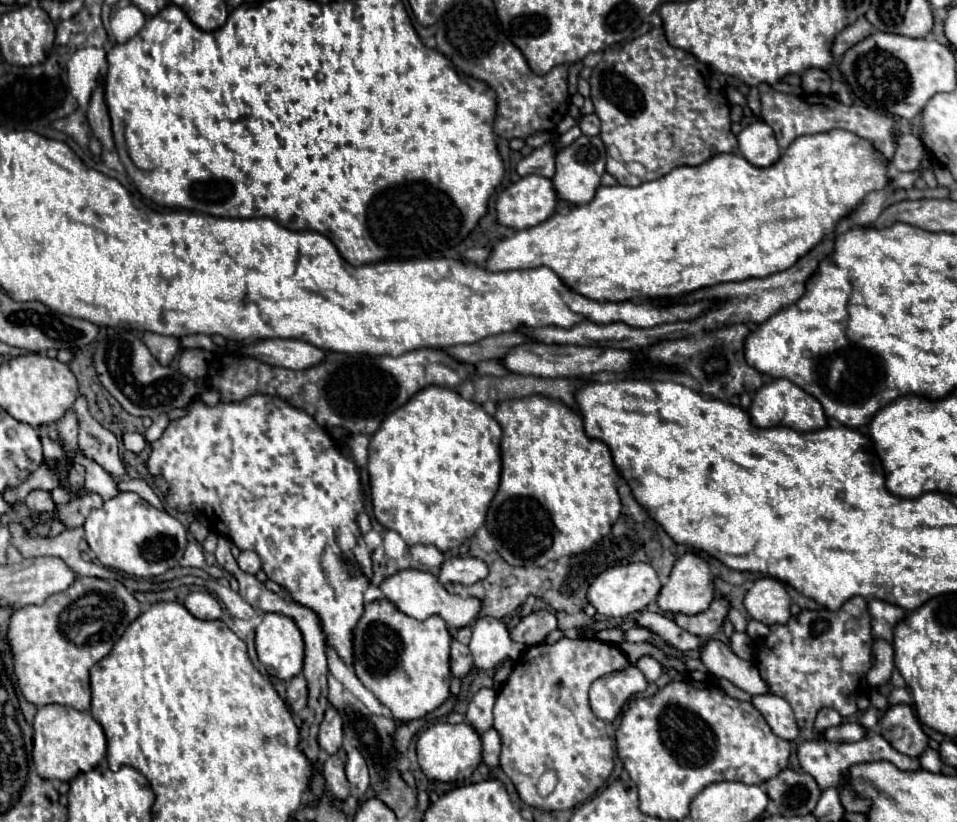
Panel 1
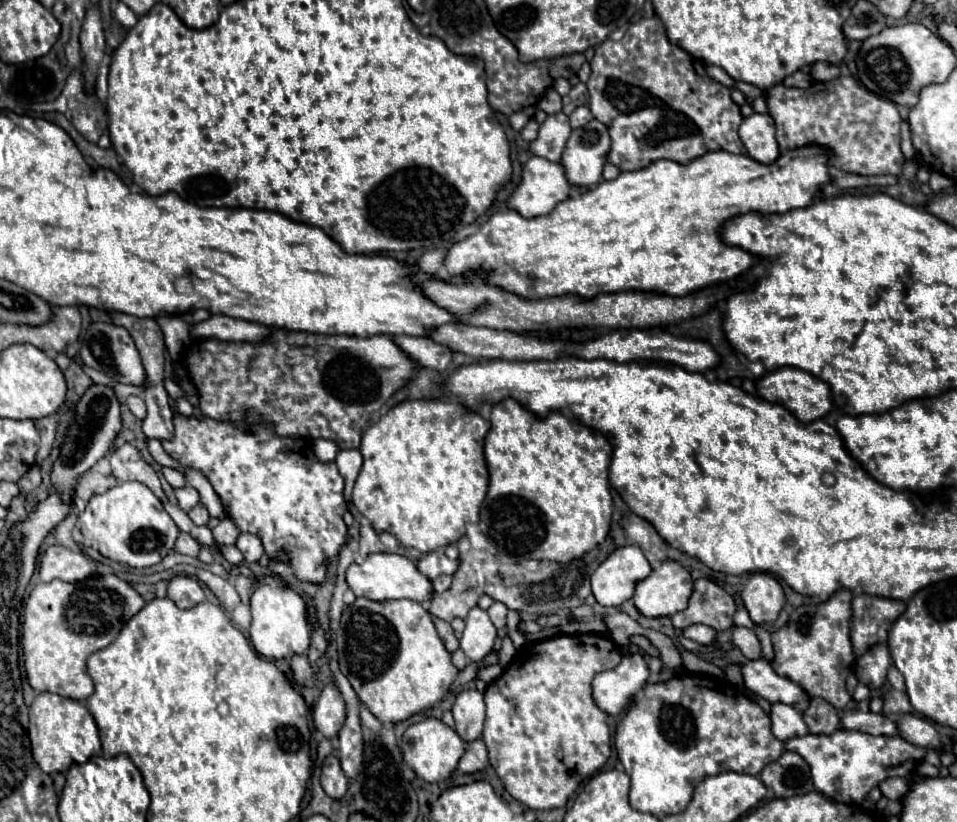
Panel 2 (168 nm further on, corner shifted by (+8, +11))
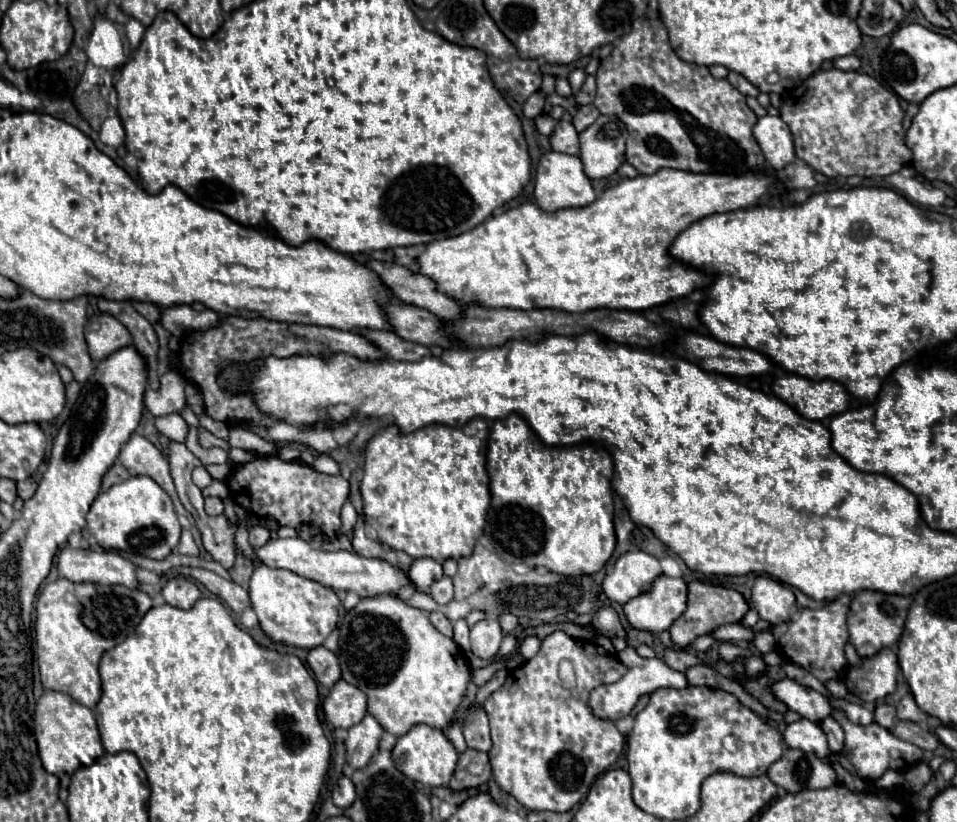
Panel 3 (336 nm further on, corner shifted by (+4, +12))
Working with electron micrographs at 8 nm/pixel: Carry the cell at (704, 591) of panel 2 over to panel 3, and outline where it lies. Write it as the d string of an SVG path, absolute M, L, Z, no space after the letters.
M690 582L688 584L688 600L686 600L686 610L684 614L670 626L670 638L674 642L676 648L684 650L688 646L692 646L692 642L698 636L710 634L714 632L718 626L730 624L730 622L740 622L744 618L744 614L748 612L748 602L744 600L744 596L732 588L724 588L724 586L714 586L714 584L706 584L706 582Z

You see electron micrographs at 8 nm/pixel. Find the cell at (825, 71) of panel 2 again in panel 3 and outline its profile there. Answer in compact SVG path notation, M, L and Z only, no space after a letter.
M850 54L850 56L836 58L836 60L834 60L834 66L840 68L840 70L846 70L846 72L854 72L854 70L860 68L860 60L858 60L858 56Z

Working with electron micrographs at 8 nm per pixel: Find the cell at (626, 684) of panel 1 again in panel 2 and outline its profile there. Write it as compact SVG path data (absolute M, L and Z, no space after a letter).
M640 653L632 657L624 655L618 667L594 675L592 679L594 703L602 711L610 715L618 715L638 693L638 689L646 683L648 675L650 673L646 661L642 659Z

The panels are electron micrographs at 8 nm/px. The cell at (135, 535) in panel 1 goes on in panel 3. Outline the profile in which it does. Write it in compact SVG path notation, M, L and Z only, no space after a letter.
M128 478L100 492L86 516L88 530L104 550L142 554L154 560L166 558L180 540L180 524L170 496L152 478Z

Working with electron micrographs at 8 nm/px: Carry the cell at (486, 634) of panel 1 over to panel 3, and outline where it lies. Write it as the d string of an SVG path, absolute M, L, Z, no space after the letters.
M480 620L474 628L470 628L470 640L472 640L472 654L490 660L502 642L502 628L498 620Z

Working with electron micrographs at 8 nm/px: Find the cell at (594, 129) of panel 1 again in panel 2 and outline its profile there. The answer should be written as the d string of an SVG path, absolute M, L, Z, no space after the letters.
M584 105L576 107L574 113L570 115L570 125L572 125L572 129L578 129L578 127L586 125L588 121L592 121L592 113L590 113L590 109L584 107Z

